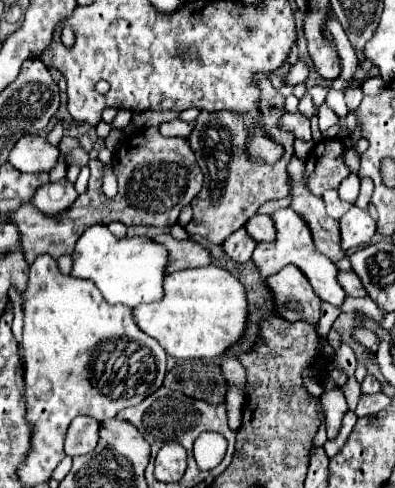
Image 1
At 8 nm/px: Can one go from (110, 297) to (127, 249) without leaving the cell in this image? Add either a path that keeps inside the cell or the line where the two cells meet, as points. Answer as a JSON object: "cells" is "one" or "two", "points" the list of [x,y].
{"cells":"one","points":[[122,273]]}

